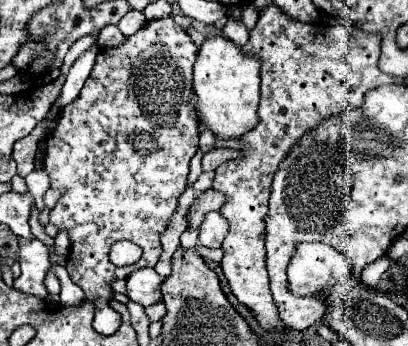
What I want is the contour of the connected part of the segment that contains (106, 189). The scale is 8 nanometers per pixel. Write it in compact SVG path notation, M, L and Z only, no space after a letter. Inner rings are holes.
M170 16L146 22L124 44L98 52L80 96L62 108L58 126L48 138L44 168L50 176L50 188L62 192L50 212L50 222L70 236L66 270L72 282L84 290L84 300L94 304L94 330L116 330L120 326L120 316L108 306L114 296L110 284L128 278L134 270L154 268L162 254L160 236L170 226L170 218L178 208L178 198L186 188L190 160L198 150L200 120L196 114L196 92L192 88L196 54L198 46ZM118 240L138 244L144 252L142 258L132 266L114 266L108 254Z

